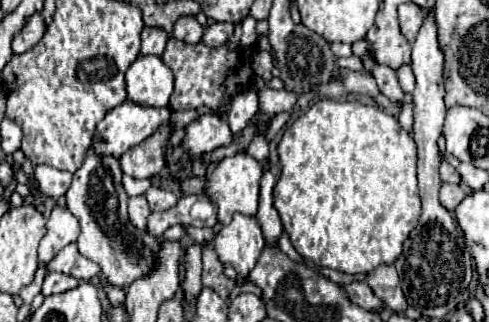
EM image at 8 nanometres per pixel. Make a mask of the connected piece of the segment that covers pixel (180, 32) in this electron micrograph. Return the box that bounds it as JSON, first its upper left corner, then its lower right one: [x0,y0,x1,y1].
[173,16,203,44]

